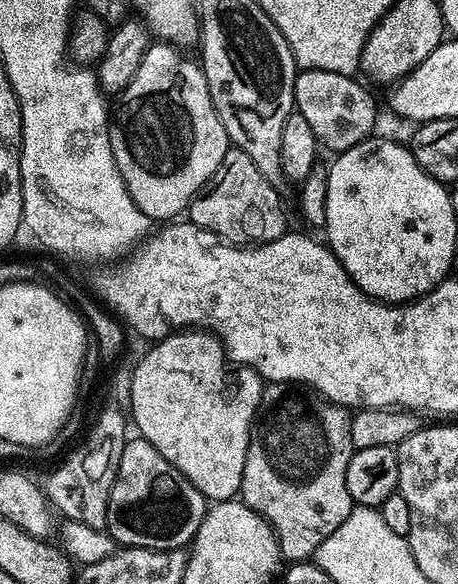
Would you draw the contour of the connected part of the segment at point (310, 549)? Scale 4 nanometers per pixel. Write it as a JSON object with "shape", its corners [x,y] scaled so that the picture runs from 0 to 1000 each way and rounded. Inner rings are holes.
{"shape":[[[620,658],[574,663],[572,700],[541,760],[522,844],[544,870],[583,889],[603,913],[614,957],[638,966],[679,957],[773,865],[755,842],[755,795],[773,776],[762,704],[653,671],[664,673]]]}

